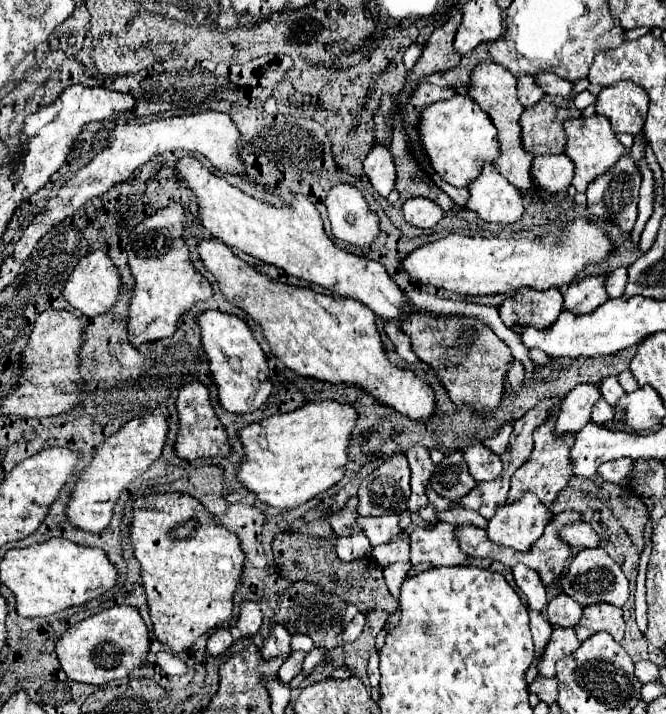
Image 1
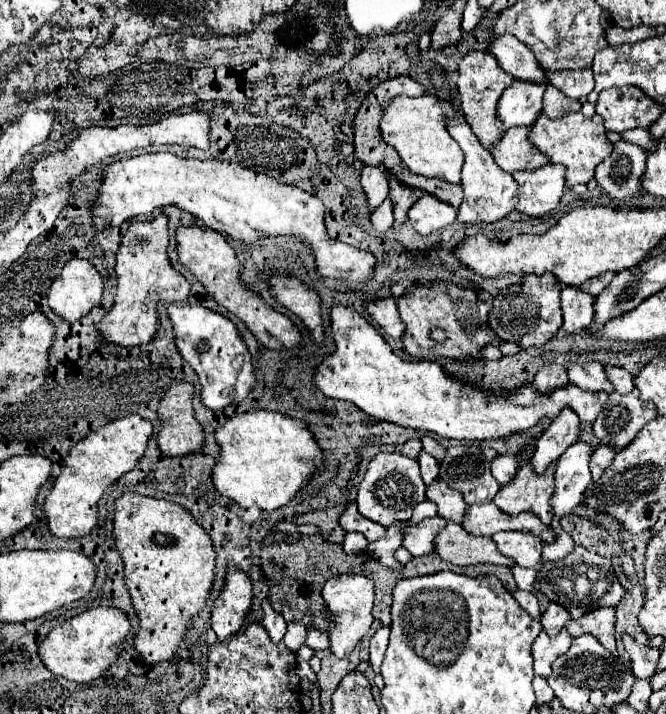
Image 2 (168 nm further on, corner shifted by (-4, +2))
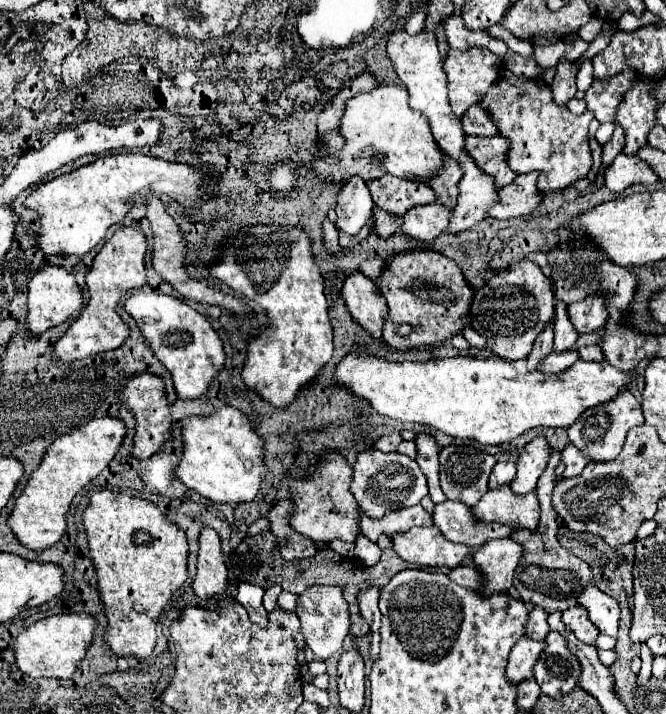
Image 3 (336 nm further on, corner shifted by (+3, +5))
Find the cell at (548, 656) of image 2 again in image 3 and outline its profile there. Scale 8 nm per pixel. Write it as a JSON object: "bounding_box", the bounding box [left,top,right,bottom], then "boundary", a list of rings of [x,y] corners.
{"bounding_box":[506,637,544,685],"boundary":[[[522,637],[516,643],[516,647],[512,647],[506,665],[506,675],[512,685],[518,685],[524,679],[532,679],[534,663],[540,657],[542,649],[544,649],[544,641],[532,641],[528,637]]]}

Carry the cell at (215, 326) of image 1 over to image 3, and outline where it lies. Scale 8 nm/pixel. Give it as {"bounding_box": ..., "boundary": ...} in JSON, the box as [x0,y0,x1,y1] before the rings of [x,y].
{"bounding_box":[122,291,224,399],"boundary":[[[140,291],[124,299],[122,303],[126,315],[130,315],[148,341],[156,359],[172,375],[174,391],[180,399],[198,399],[206,395],[210,383],[216,379],[224,365],[224,347],[218,333],[210,327],[208,319],[196,309],[188,307],[184,301],[172,295],[162,295],[154,291]]]}

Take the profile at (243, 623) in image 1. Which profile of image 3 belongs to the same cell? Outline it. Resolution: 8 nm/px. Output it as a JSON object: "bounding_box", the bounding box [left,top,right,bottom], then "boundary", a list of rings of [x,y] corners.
{"bounding_box":[192,527,228,599],"boundary":[[[204,527],[198,537],[200,549],[196,559],[196,577],[192,589],[200,599],[220,595],[228,585],[228,569],[220,551],[220,537],[214,529]]]}

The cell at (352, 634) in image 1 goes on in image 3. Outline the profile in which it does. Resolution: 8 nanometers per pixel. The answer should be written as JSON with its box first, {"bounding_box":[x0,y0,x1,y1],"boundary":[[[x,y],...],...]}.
{"bounding_box":[296,585,350,661],"boundary":[[[330,585],[308,587],[296,599],[296,615],[300,617],[302,623],[304,641],[314,651],[316,659],[324,661],[334,653],[342,651],[342,641],[350,635],[350,613],[340,587],[330,587]]]}

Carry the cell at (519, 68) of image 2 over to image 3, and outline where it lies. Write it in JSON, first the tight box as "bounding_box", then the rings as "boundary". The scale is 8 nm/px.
{"bounding_box":[442,15,506,57],"boundary":[[[450,15],[448,19],[444,19],[442,23],[448,45],[452,49],[468,49],[468,47],[486,47],[490,49],[494,55],[504,57],[506,55],[506,43],[500,39],[490,37],[486,31],[468,31],[462,23],[460,15]]]}

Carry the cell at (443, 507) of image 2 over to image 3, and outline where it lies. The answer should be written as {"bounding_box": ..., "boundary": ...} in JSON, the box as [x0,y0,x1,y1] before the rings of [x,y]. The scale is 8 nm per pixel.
{"bounding_box":[416,433,446,503],"boundary":[[[418,433],[416,439],[416,461],[422,469],[422,473],[428,479],[428,487],[430,487],[430,499],[434,503],[446,501],[446,495],[440,489],[440,462],[439,453],[440,449],[436,439],[428,433]]]}

